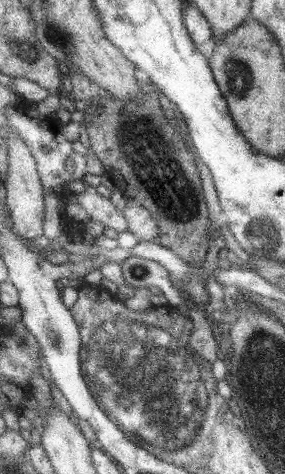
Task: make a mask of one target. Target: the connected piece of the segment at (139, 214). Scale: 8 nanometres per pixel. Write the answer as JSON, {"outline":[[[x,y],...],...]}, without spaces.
{"outline":[[[127,200],[120,212],[127,221],[127,231],[132,233],[138,241],[154,242],[158,238],[159,229],[156,220],[145,207]]]}

